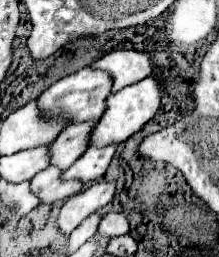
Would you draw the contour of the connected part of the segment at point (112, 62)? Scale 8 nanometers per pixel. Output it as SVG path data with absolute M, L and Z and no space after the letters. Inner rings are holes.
M113 50L105 54L103 58L95 60L89 68L103 70L111 76L113 86L111 92L119 92L125 86L137 84L143 78L153 74L153 62L147 52L137 52L137 50Z

